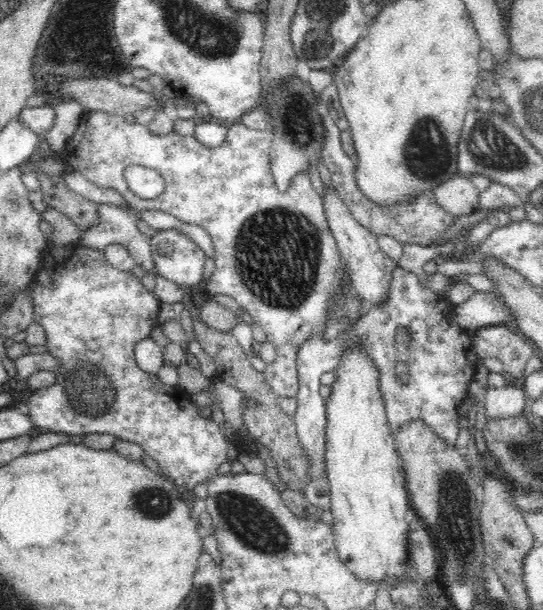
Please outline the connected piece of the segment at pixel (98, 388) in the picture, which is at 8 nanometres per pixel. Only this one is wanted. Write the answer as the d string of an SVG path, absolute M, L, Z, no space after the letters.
M45 234L46 249L42 254L39 268L33 273L32 283L27 287L29 299L33 303L34 322L38 323L45 331L45 346L48 353L56 358L57 367L53 369L54 381L52 384L45 385L43 388L33 390L28 401L28 412L36 432L48 431L54 433L65 433L66 435L83 435L83 434L110 434L117 438L132 442L141 447L145 454L154 459L160 466L163 473L169 479L175 480L180 486L184 486L186 490L194 489L198 483L205 483L211 477L216 475L220 464L228 461L228 452L226 447L226 439L224 430L212 420L212 418L204 418L198 414L198 407L192 403L191 394L184 391L178 384L170 386L164 384L156 374L140 370L136 364L134 350L137 343L142 339L146 339L150 335L150 331L154 326L158 325L161 301L155 294L144 288L142 281L134 276L132 271L122 271L120 268L112 266L105 258L105 252L99 248L88 247L79 241L73 244L49 244L52 234Z

